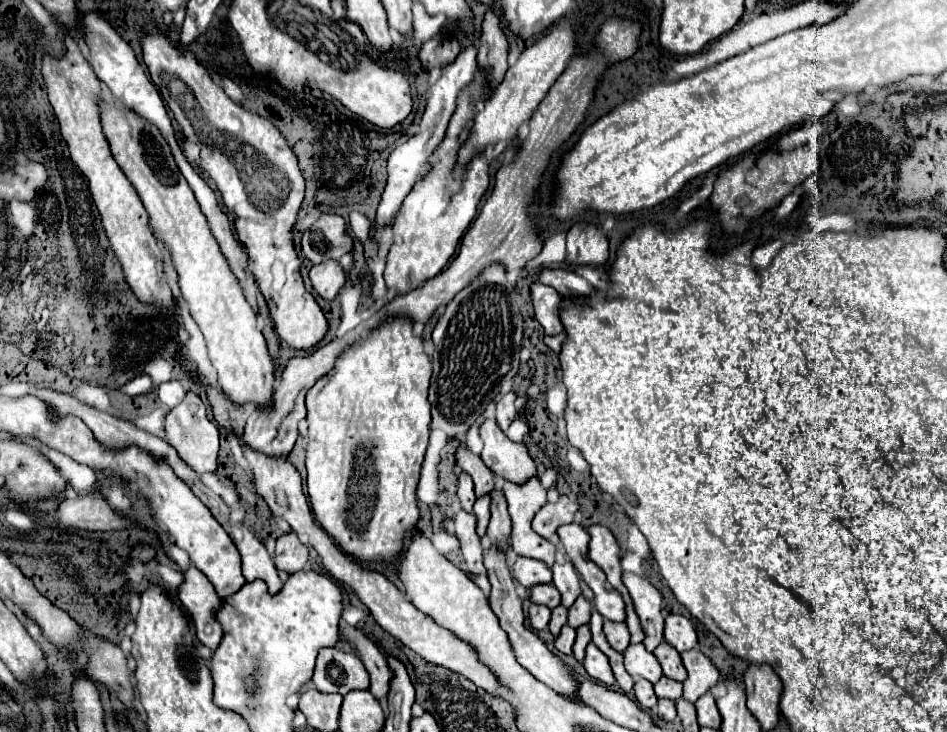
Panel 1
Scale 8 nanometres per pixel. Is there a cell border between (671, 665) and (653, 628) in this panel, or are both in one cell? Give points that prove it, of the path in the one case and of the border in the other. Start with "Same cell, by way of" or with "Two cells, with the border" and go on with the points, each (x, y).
Two cells, with the border (653, 652), (654, 649), (657, 649), (658, 645), (660, 645), (660, 643), (663, 642)

